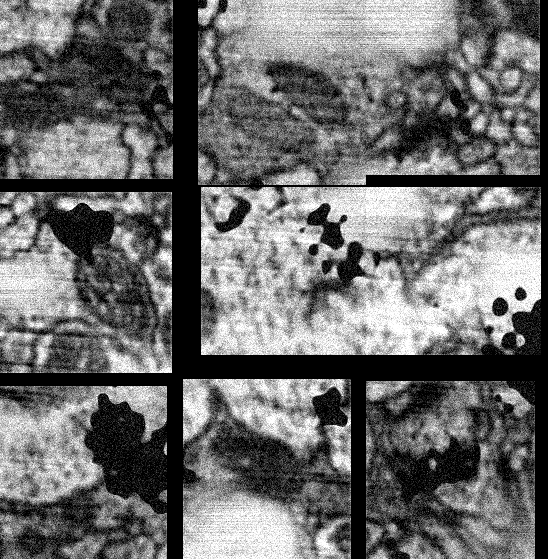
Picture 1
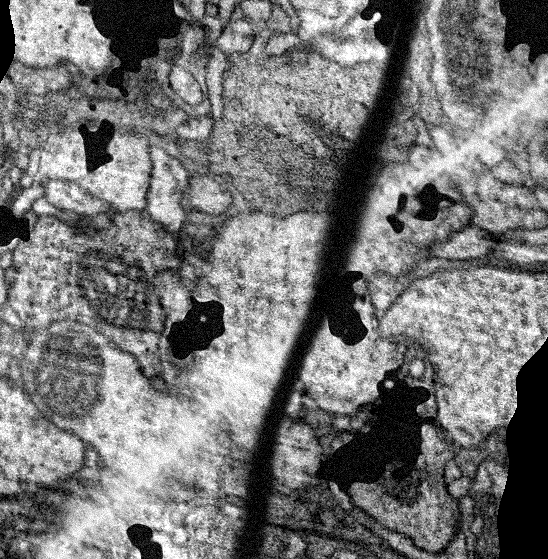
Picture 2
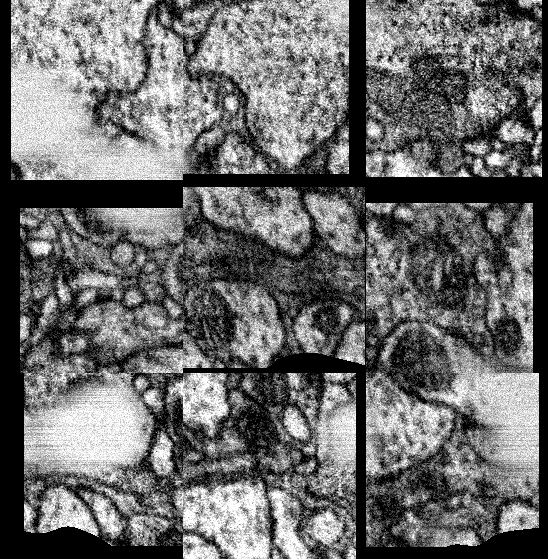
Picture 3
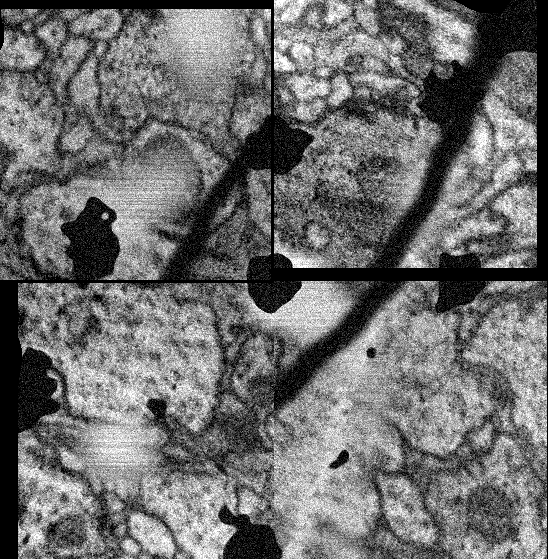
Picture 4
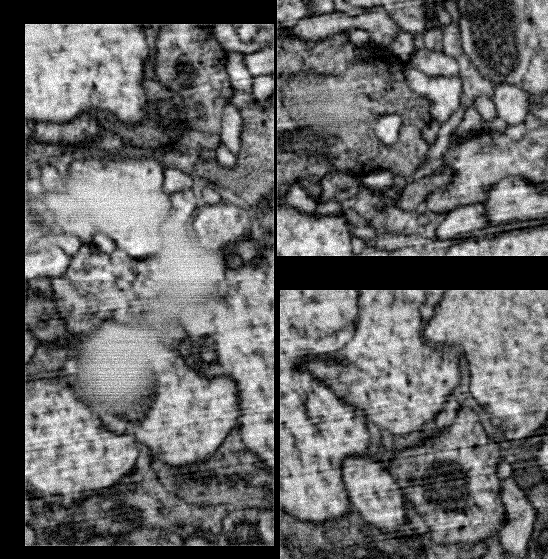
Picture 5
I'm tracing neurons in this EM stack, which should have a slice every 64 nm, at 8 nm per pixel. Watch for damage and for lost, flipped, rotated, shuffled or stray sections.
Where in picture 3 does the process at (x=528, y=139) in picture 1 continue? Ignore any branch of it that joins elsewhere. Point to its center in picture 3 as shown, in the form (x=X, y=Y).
(x=134, y=298)

